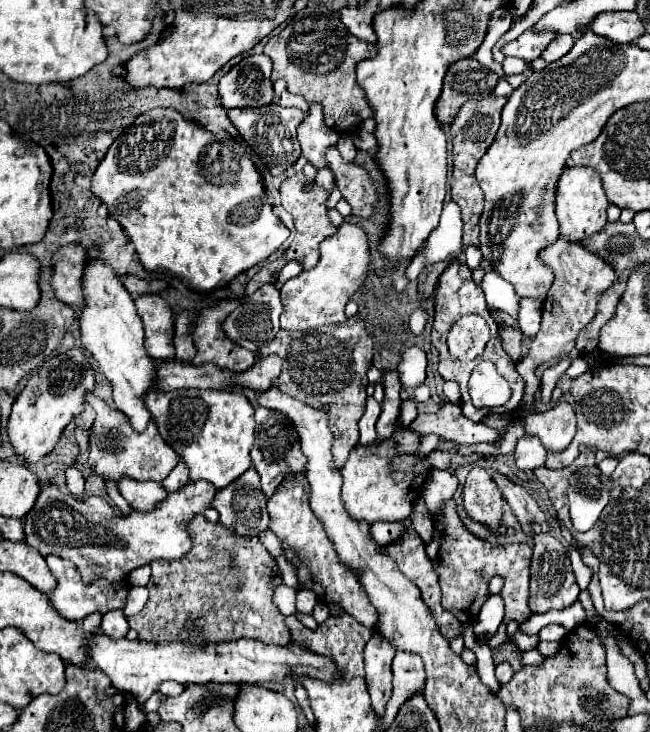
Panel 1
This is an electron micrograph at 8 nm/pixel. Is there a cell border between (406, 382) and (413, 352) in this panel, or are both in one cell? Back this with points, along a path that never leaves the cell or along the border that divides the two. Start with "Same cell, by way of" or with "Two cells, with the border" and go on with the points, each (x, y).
Same cell, by way of (412, 367)

